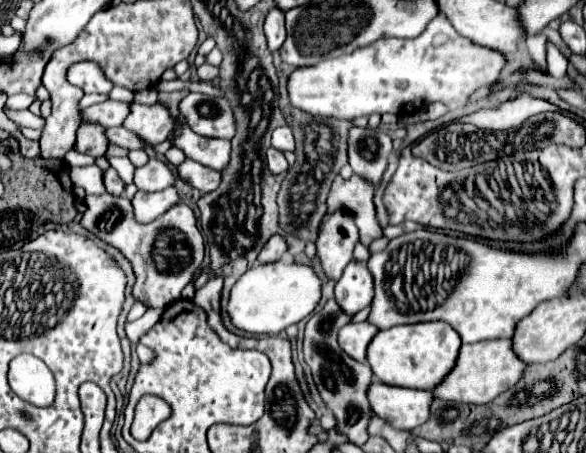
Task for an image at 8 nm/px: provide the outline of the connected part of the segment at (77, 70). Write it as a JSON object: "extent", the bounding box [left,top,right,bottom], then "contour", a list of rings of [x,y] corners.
{"extent":[67,61,113,93],"contour":[[[93,61],[73,64],[67,72],[67,80],[85,93],[109,93],[113,83],[101,73],[101,67]]]}

